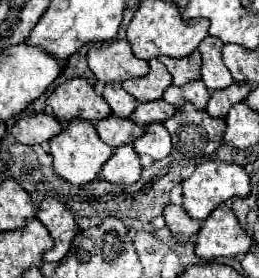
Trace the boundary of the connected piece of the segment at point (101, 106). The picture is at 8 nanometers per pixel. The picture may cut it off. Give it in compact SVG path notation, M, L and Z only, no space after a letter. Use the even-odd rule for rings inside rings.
M73 78L57 86L47 102L59 122L71 122L75 118L97 122L111 116L109 104L95 94L85 78Z

